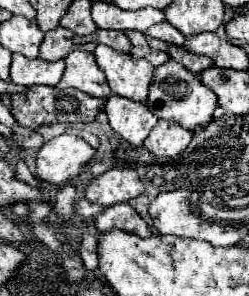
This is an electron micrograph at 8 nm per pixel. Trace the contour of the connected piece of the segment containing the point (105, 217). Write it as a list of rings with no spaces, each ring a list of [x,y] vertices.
[[[125,202],[105,208],[97,216],[95,226],[97,226],[99,232],[109,230],[109,228],[121,228],[121,230],[133,232],[141,238],[151,236],[151,228],[147,226],[147,222],[139,216],[139,212],[135,212],[135,208],[131,208],[131,204],[125,204]]]

